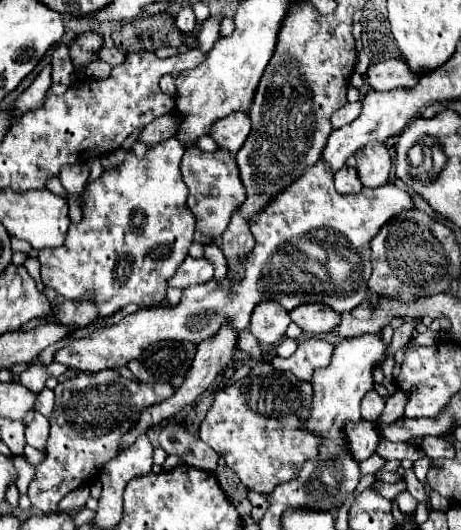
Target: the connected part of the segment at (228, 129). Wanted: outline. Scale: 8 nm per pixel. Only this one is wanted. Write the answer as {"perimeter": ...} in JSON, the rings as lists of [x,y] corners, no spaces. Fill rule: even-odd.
{"perimeter":[[[231,113],[229,117],[217,121],[217,125],[213,125],[211,129],[211,137],[227,151],[237,153],[245,139],[249,137],[251,131],[251,121],[247,113]]]}

